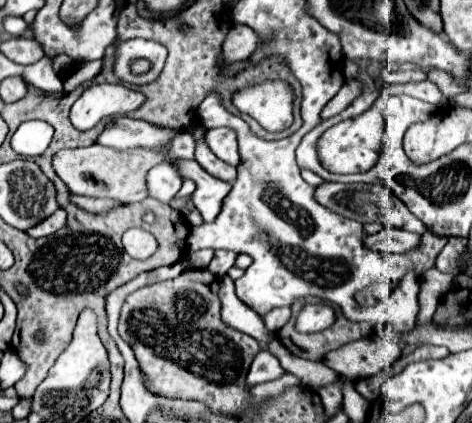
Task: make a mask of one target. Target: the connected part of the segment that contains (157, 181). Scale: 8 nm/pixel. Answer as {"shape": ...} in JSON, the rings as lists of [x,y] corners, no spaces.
{"shape":[[[160,163],[160,165],[152,167],[152,169],[148,171],[146,183],[148,183],[148,197],[172,205],[172,209],[184,207],[186,199],[176,199],[176,201],[174,201],[176,193],[178,193],[180,187],[182,187],[180,175],[176,175],[176,167],[172,167],[172,165],[168,165],[168,163]]]}

